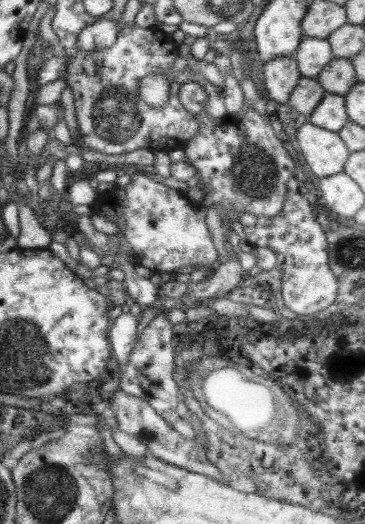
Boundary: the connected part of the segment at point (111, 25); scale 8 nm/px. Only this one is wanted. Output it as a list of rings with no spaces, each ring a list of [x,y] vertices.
[[[98,19],[87,25],[79,33],[77,46],[80,51],[96,51],[109,48],[118,37],[116,21],[111,19]]]

